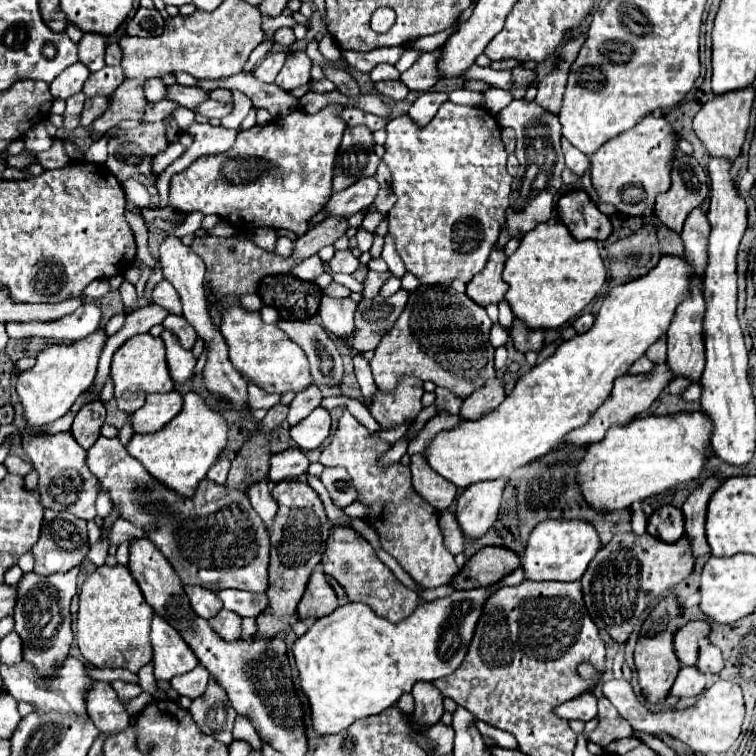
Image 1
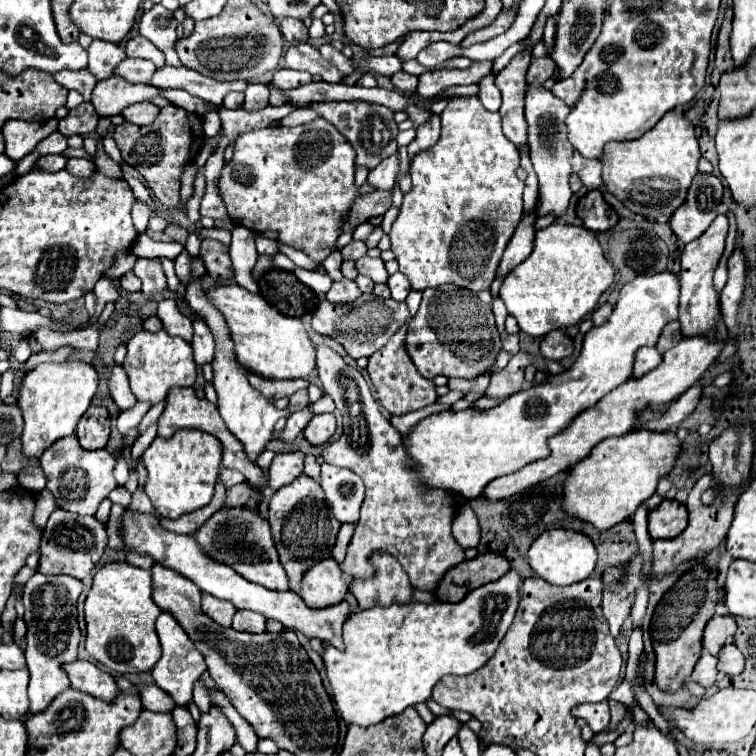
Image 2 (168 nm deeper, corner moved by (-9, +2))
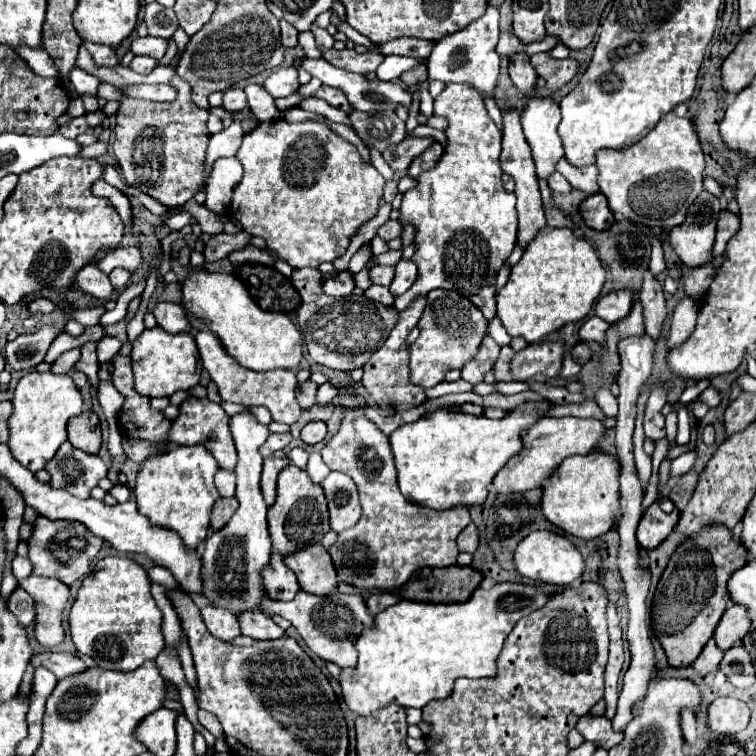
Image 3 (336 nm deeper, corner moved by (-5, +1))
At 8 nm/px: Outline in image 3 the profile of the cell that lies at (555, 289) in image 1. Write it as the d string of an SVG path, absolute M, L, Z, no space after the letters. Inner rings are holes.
M545 226L527 244L523 258L511 268L511 276L509 276L507 284L497 292L497 314L511 338L521 336L529 344L533 344L533 342L543 340L547 334L555 332L563 324L579 322L581 318L585 318L591 312L595 300L599 298L603 284L605 284L605 268L603 268L597 252L593 250L593 246L587 240L575 238L571 228Z

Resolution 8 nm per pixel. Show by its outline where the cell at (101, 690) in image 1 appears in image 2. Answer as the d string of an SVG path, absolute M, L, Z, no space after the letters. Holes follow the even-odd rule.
M77 659L75 663L67 665L65 671L67 671L67 675L71 679L71 687L75 691L95 695L97 699L103 699L103 701L113 701L119 693L119 687L117 687L115 679L109 673L97 669L89 661Z

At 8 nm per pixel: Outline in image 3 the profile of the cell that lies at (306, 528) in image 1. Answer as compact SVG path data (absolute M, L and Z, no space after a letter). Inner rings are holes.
M287 466L281 470L277 480L277 500L269 508L269 534L273 540L273 550L281 556L301 550L305 546L317 544L325 532L329 532L329 514L327 514L327 500L323 496L323 488L307 476L305 470L297 466Z

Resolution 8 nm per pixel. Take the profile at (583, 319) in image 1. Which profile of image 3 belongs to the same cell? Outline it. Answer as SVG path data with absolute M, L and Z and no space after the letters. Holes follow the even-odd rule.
M629 288L609 292L597 302L595 312L597 312L599 318L607 320L609 324L615 324L615 322L623 320L623 316L627 316L627 312L631 310L633 302L635 302L635 294Z

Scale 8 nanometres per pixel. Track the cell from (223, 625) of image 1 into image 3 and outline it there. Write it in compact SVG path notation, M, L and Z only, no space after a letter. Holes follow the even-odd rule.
M245 612L239 616L239 624L241 624L241 634L253 640L277 640L285 636L285 630L281 630L263 612Z

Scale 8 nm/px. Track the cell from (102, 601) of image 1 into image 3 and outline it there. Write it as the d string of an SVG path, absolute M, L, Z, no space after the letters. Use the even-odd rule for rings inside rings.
M105 556L83 580L69 614L69 630L75 648L91 656L101 668L129 672L145 660L155 660L163 650L161 610L149 592L147 572L129 556Z

